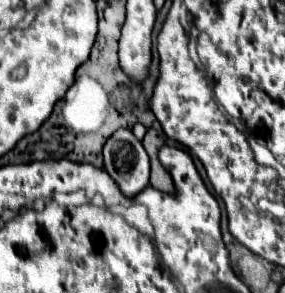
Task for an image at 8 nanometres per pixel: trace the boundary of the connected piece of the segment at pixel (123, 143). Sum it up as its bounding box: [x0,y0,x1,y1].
[104,128,150,196]

